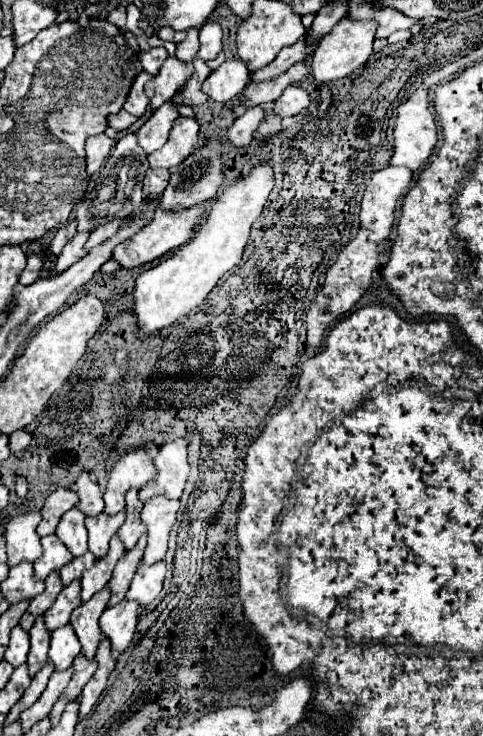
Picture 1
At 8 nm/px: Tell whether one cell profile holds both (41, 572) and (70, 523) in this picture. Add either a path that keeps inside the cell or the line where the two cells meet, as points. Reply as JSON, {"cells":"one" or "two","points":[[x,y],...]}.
{"cells":"two","points":[[55,534],[65,544],[65,547],[67,547],[67,549],[71,551],[74,557]]}

